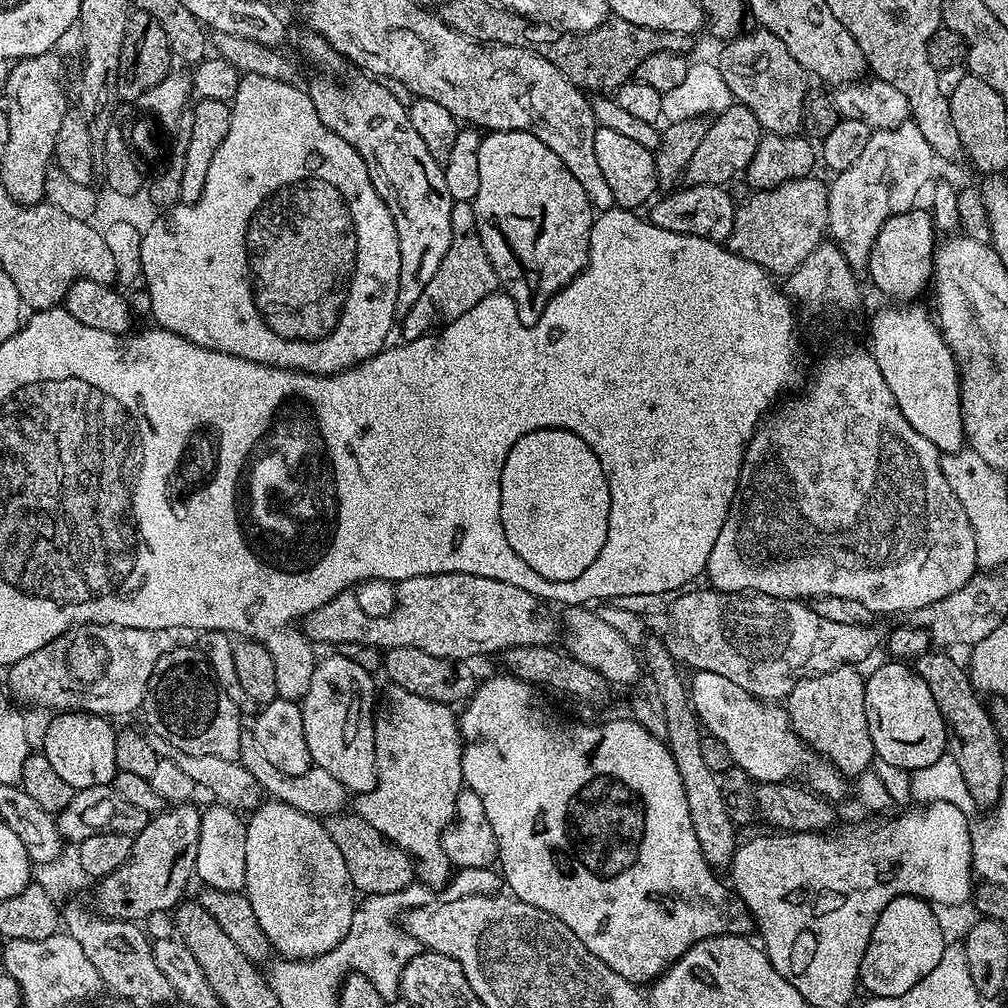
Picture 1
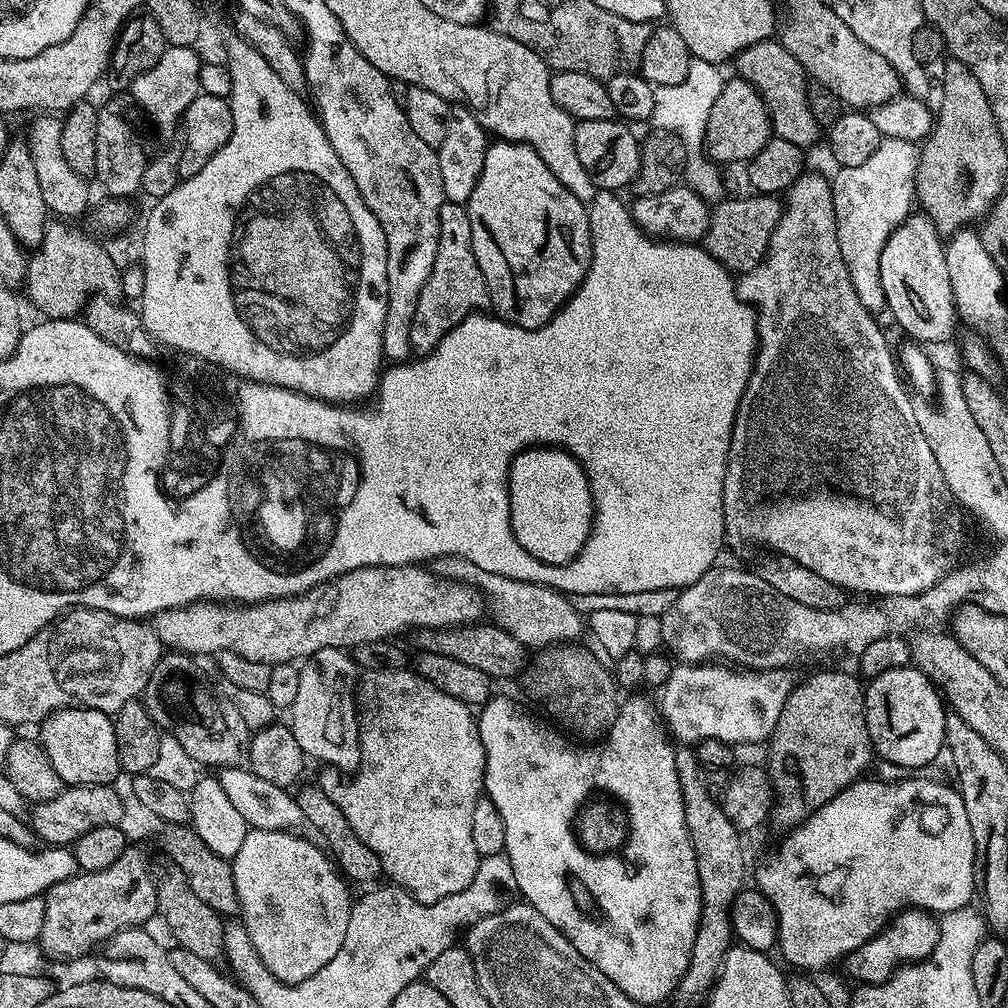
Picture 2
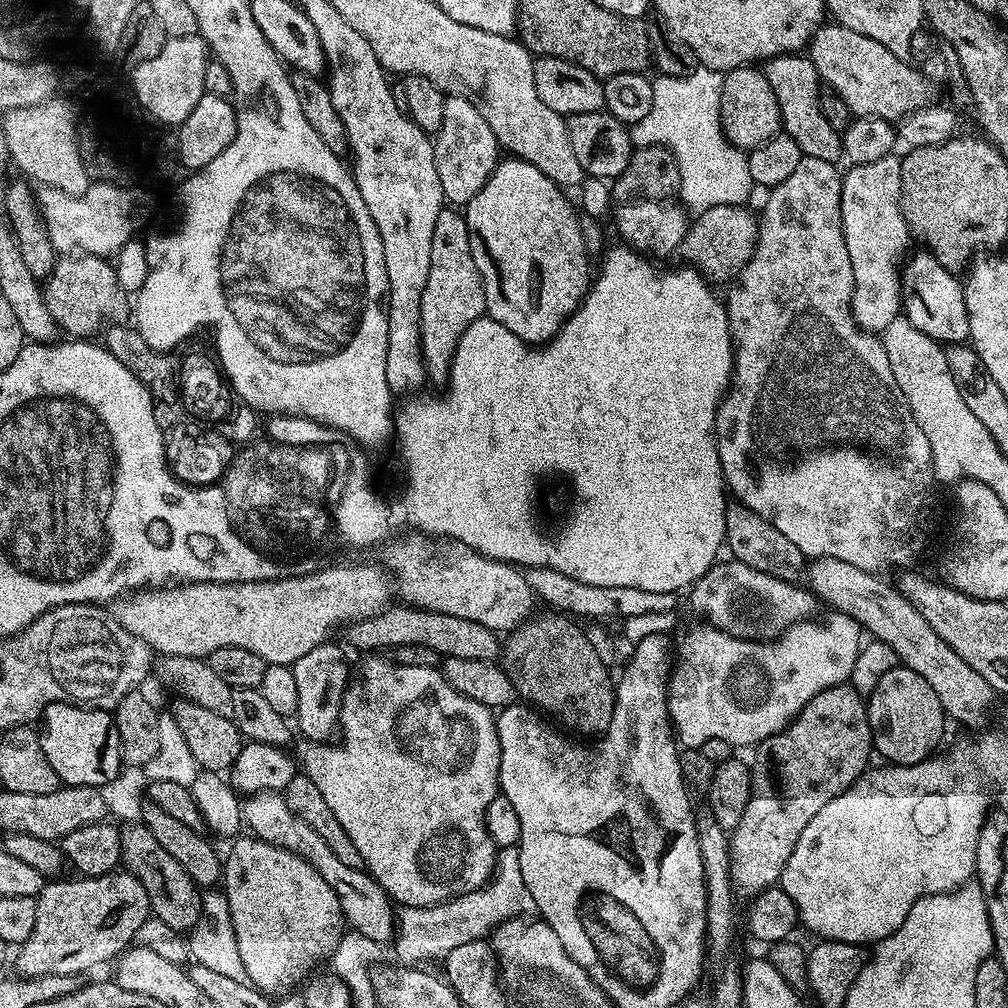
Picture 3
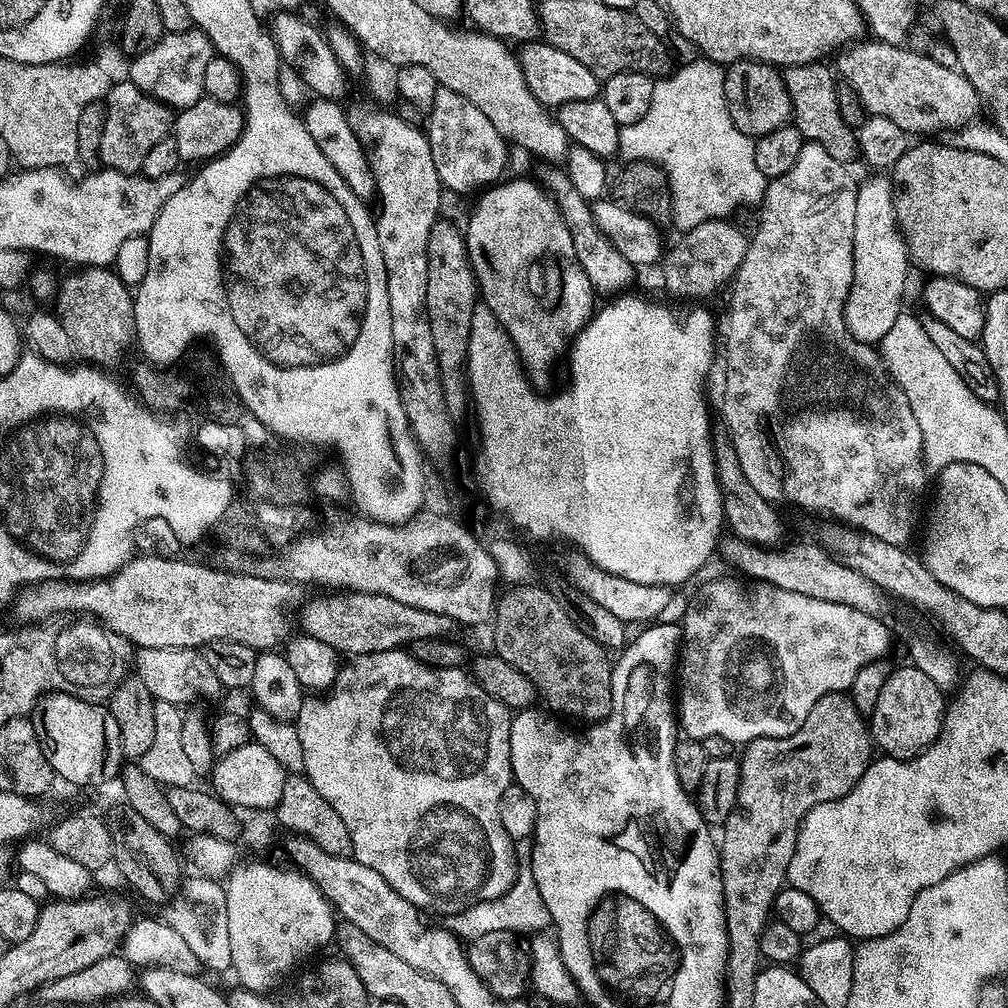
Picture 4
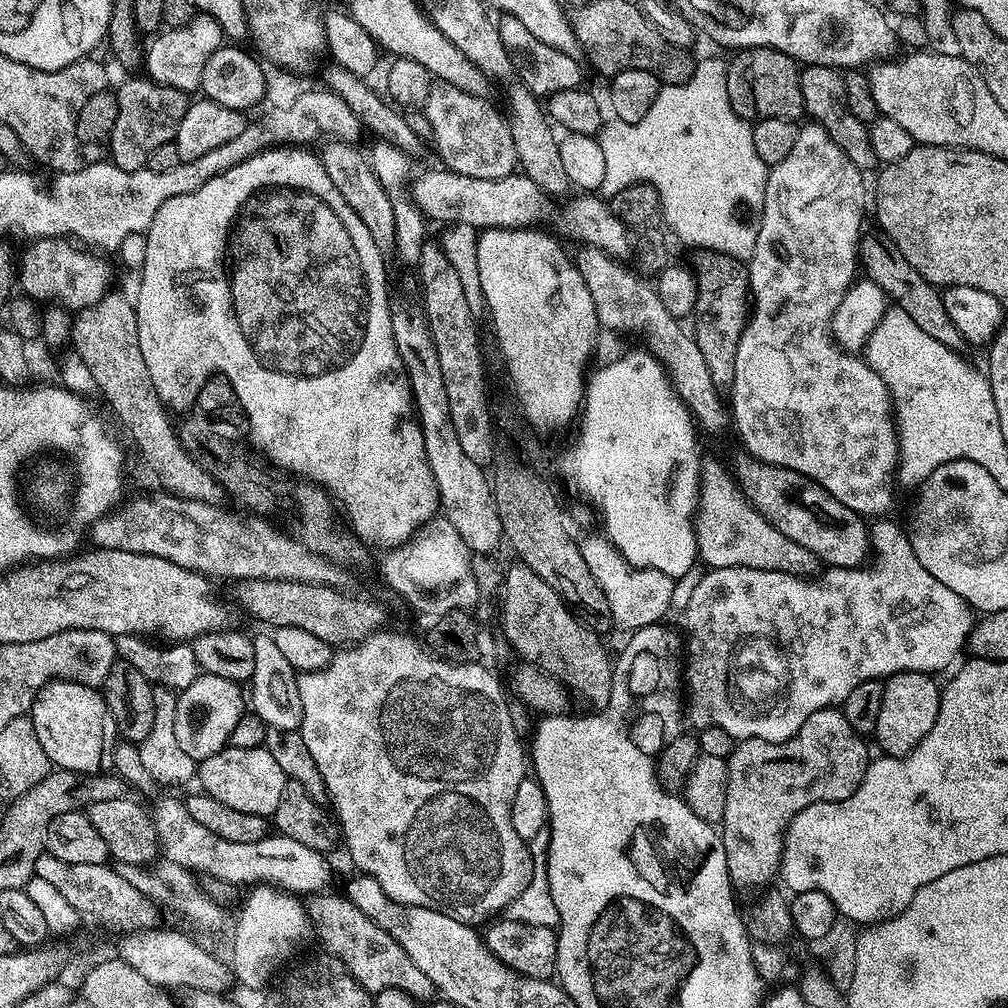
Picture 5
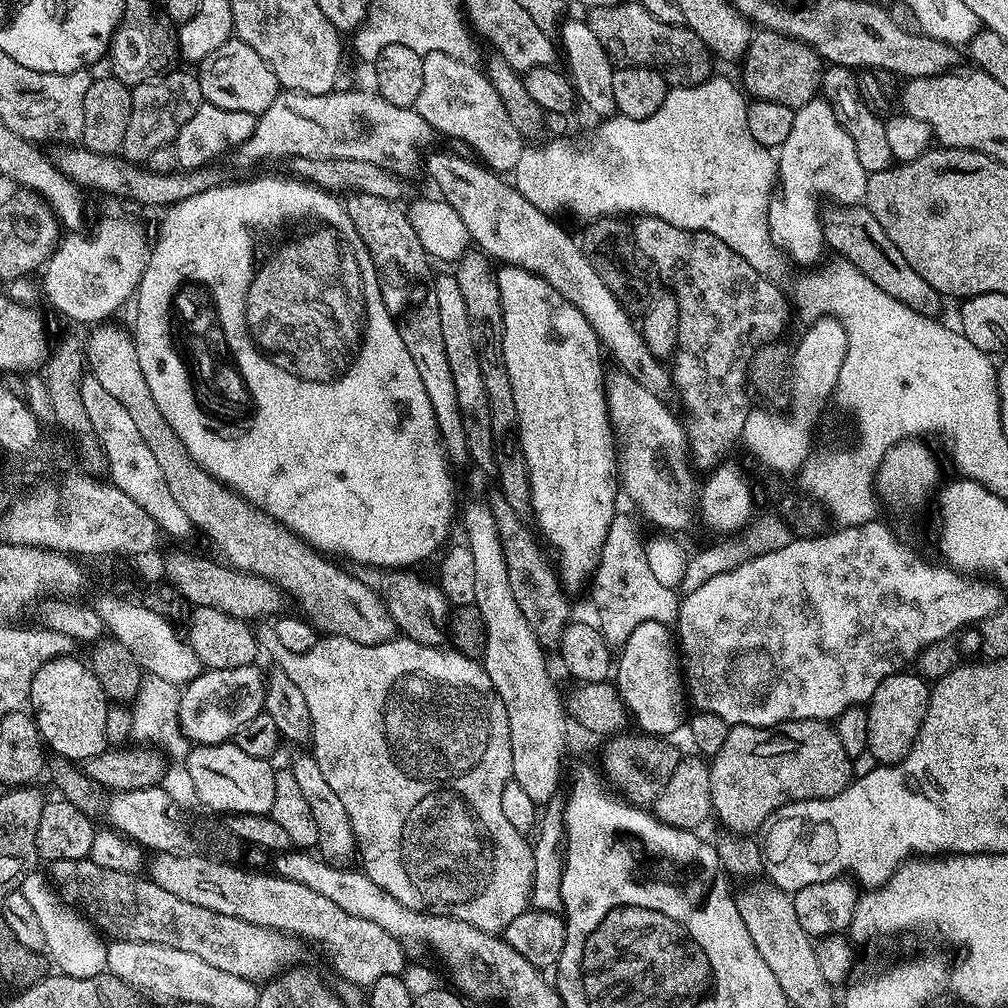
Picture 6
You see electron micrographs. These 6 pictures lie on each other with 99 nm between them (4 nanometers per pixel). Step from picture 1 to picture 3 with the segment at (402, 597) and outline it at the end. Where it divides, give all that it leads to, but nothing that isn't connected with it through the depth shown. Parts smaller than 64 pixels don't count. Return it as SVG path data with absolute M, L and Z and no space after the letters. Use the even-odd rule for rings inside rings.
M340 564L337 568L323 568L321 567L314 572L308 572L304 576L289 576L286 580L241 580L235 584L180 582L175 586L148 586L143 590L137 590L125 595L123 598L117 599L114 604L114 607L116 607L116 617L114 617L114 620L125 633L128 631L130 635L137 636L141 640L137 640L141 645L151 648L153 653L159 654L161 657L184 655L206 658L214 650L222 650L222 646L238 646L242 650L251 650L253 654L258 654L258 658L265 660L269 666L276 666L276 664L291 666L294 662L298 662L298 658L302 658L302 654L310 654L310 650L314 650L314 646L325 643L331 637L328 635L335 628L341 627L340 629L343 629L355 621L377 616L379 612L389 607L391 600L388 599L394 596L393 581L383 567L377 566L375 568L372 564Z

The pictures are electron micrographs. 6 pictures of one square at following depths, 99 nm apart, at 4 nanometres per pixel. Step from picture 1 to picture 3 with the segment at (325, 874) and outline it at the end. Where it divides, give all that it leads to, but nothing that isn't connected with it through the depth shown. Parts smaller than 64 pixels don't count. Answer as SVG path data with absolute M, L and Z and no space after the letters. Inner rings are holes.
M244 834L241 840L239 838L231 841L232 849L229 850L228 856L222 860L222 891L226 897L226 912L230 917L230 932L236 935L234 947L242 953L242 962L246 965L248 980L255 987L259 988L265 994L273 994L272 992L280 992L279 994L288 994L293 991L292 988L296 983L307 981L313 975L312 968L316 968L320 963L327 961L332 953L336 951L336 947L340 945L340 939L344 937L346 931L346 921L342 914L342 906L338 894L334 894L334 890L330 888L326 882L326 878L322 878L322 874L318 874L318 870L313 864L308 863L303 856L296 852L291 852L285 848L279 848L274 844L268 844L264 840L258 840L251 834Z

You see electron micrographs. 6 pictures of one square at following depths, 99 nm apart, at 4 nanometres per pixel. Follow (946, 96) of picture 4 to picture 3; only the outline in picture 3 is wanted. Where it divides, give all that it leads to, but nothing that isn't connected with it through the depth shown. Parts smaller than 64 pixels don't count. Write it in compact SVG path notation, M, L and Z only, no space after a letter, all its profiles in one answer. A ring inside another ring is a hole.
M828 22L812 33L811 41L806 49L806 55L812 60L818 70L821 81L828 84L840 95L840 100L852 111L853 117L873 116L893 122L900 121L902 117L927 108L930 104L928 99L928 80L907 59L894 55L886 46L873 38L864 37L852 29L845 28L837 22Z

